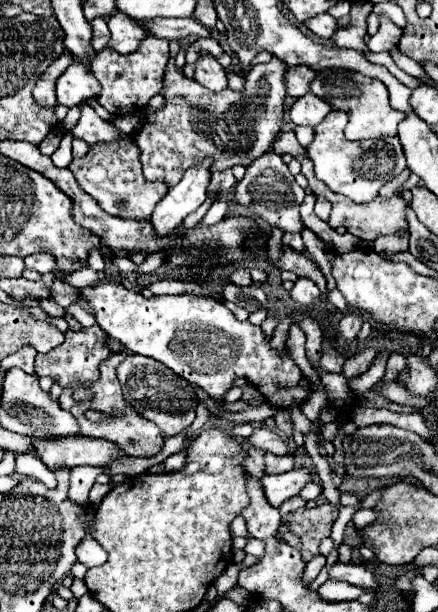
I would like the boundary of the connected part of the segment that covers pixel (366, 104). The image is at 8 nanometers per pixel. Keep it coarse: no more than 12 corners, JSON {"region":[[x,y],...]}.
{"region":[[330,68],[310,92],[348,114],[348,140],[394,136],[404,118],[380,80]]}

